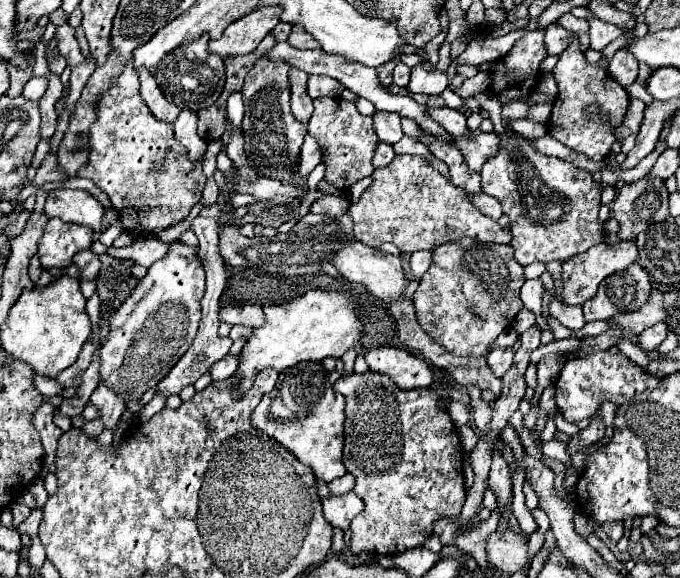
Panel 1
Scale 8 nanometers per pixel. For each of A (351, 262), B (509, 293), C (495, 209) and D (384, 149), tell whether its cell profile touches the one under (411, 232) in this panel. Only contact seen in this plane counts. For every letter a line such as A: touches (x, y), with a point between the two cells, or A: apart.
A: touches (365, 244)
B: touches (471, 239)
C: touches (479, 208)
D: touches (387, 164)

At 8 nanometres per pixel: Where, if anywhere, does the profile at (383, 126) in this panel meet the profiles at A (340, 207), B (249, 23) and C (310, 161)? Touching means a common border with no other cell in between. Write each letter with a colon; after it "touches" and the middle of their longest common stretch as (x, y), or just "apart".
A: apart
B: apart
C: apart

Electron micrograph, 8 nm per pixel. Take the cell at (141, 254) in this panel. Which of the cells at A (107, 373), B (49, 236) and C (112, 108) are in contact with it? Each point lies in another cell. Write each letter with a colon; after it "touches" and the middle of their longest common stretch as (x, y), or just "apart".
A: touches (162, 257)
B: touches (92, 240)
C: touches (146, 236)

